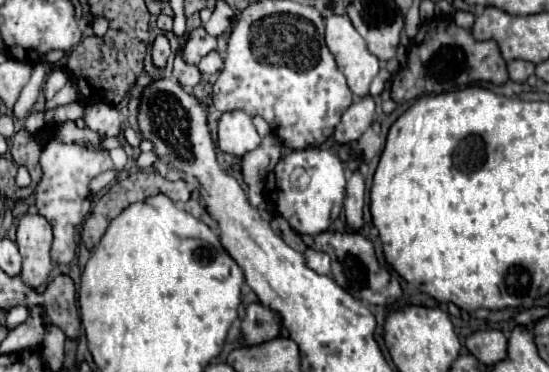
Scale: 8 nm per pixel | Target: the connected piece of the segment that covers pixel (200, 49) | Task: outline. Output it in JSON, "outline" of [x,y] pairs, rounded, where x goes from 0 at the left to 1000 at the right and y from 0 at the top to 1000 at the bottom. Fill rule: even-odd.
{"outline":[[[355,75],[355,81],[348,81],[348,91],[337,102],[330,151],[333,151],[333,161],[337,161],[341,172],[362,172],[362,161],[366,161],[373,145],[381,145],[384,134],[392,134],[392,124],[395,124],[395,108],[392,108],[388,97],[381,97],[381,91],[373,86],[373,75]]]}

